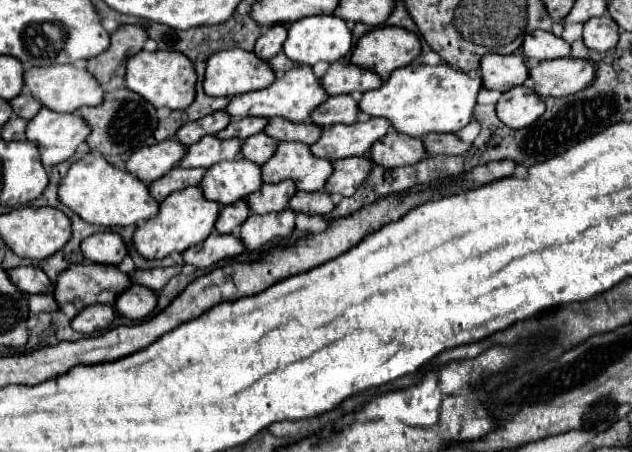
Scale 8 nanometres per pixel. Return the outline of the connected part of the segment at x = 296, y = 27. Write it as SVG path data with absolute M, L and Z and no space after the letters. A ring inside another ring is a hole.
M307 16L287 26L287 40L283 52L289 60L297 64L317 64L317 62L337 62L351 50L351 30L349 26L335 16Z

